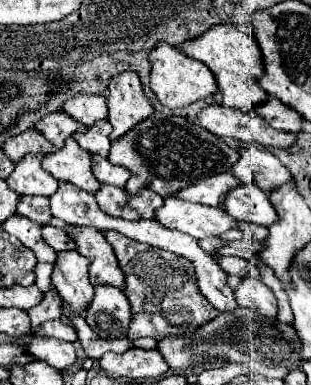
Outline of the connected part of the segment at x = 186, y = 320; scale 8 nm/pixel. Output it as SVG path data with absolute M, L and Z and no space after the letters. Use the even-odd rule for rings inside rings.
M107 231L105 239L115 249L119 267L125 273L125 295L133 309L133 321L127 335L131 341L139 337L165 339L169 335L185 335L185 331L195 331L195 327L201 327L219 315L219 311L201 295L195 267L189 259L159 247L137 243L117 231Z

